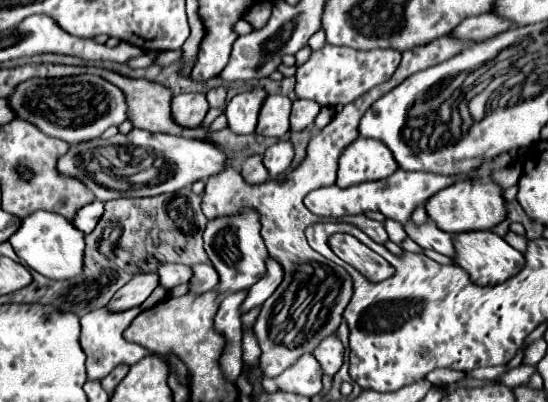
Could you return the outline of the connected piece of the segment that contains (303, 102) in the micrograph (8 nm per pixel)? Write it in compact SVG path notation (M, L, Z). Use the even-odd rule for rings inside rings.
M296 99L290 115L290 131L302 131L310 123L314 123L314 117L318 115L320 105L310 99Z

